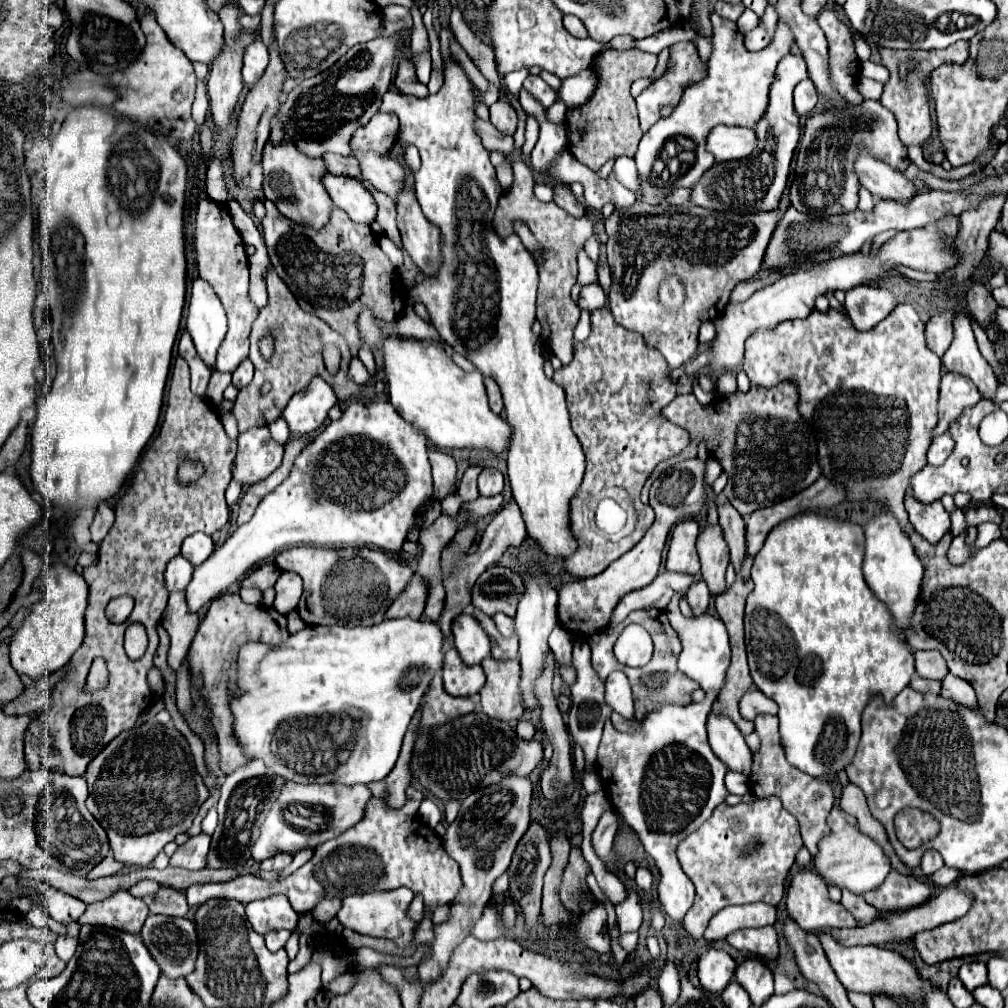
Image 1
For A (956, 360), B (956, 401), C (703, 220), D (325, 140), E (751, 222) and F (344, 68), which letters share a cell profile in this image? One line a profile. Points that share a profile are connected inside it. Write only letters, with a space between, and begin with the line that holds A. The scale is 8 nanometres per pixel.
A
B
C E
D F

